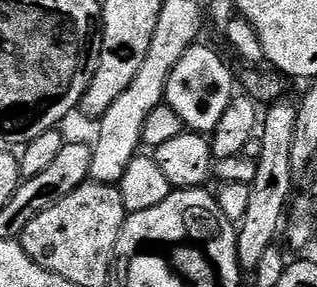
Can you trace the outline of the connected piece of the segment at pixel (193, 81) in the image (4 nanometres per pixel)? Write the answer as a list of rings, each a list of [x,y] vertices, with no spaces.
[[[204,42],[193,44],[186,54],[182,54],[182,62],[174,66],[168,84],[164,88],[164,99],[174,114],[182,118],[185,129],[211,134],[222,122],[222,114],[226,114],[226,106],[230,106],[234,89],[232,89],[232,72],[228,64],[212,48],[207,48]]]

